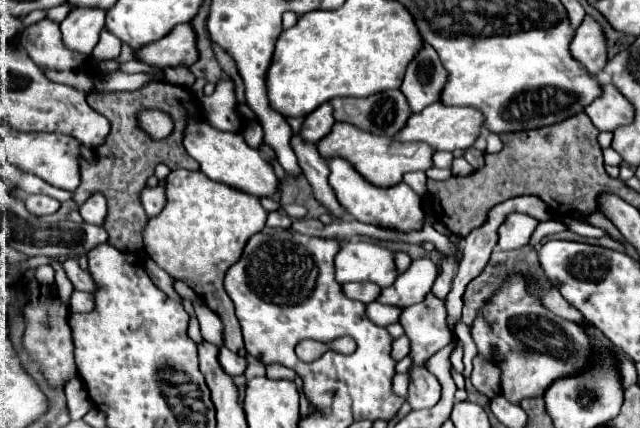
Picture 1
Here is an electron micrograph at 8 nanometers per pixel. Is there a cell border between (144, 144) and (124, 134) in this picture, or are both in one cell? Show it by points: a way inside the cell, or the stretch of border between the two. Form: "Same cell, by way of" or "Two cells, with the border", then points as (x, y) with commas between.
Same cell, by way of (135, 145)

